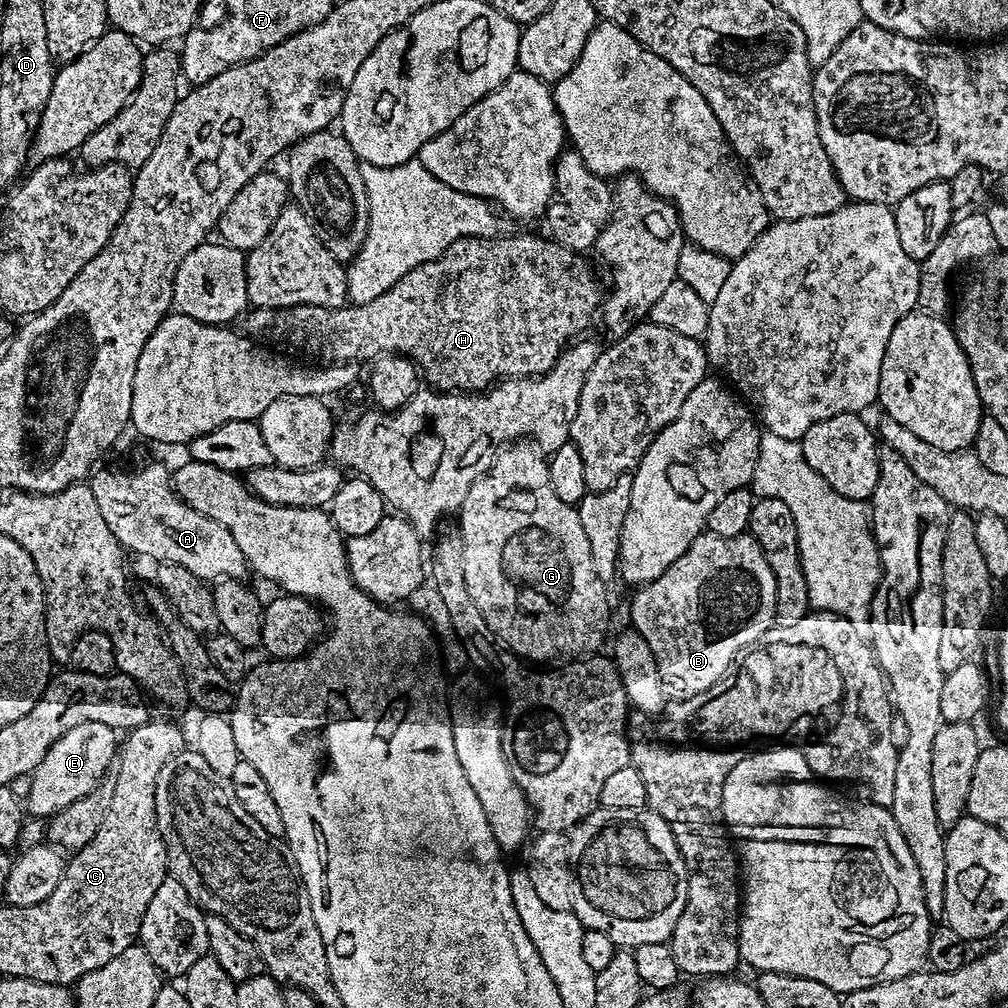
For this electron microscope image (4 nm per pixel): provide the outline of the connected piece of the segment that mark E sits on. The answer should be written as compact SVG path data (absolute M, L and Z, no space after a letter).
M86 722L82 726L74 726L42 758L42 762L32 773L30 792L26 797L26 808L29 813L43 818L51 818L61 812L70 802L78 802L96 783L104 777L104 773L113 767L118 756L118 733L110 726L102 726L102 722Z

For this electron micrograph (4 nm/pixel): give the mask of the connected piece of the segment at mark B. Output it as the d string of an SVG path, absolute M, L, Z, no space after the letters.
M705 531L703 534L697 536L695 542L684 551L682 558L678 558L667 570L662 574L658 574L658 578L654 578L648 584L637 587L635 592L636 597L632 600L631 627L642 638L646 638L646 646L650 646L654 658L658 662L660 677L664 680L665 685L669 689L677 688L680 694L687 694L688 696L693 696L699 692L707 692L708 689L713 688L730 671L740 653L749 644L753 644L763 632L773 627L776 619L776 611L774 610L774 574L770 574L770 566L762 554L758 542L751 534L735 536L734 538L722 538L721 536L715 536L710 531Z

